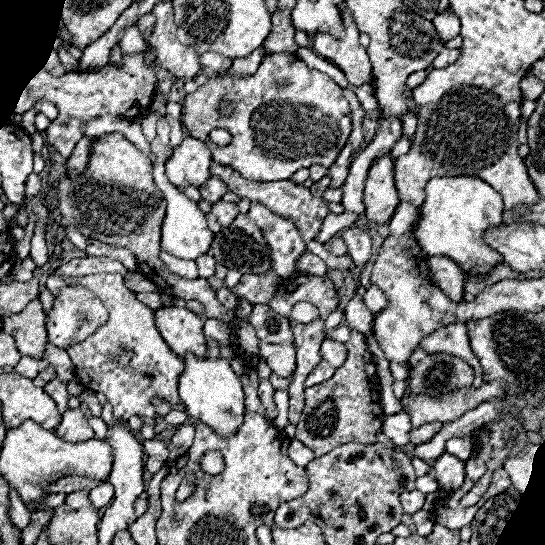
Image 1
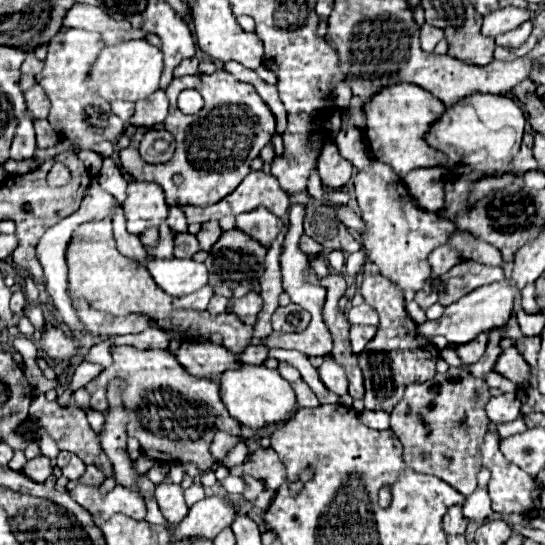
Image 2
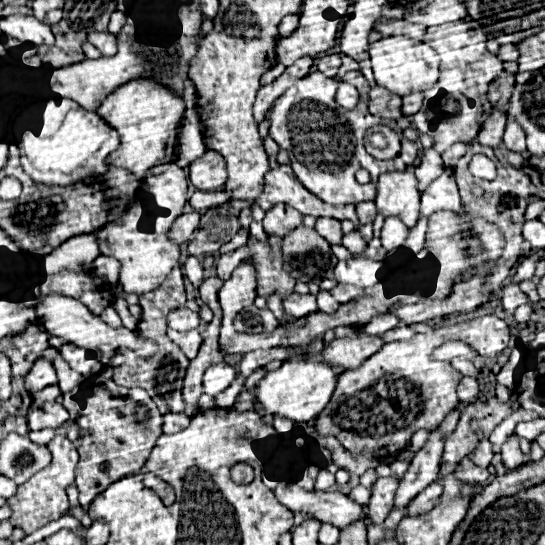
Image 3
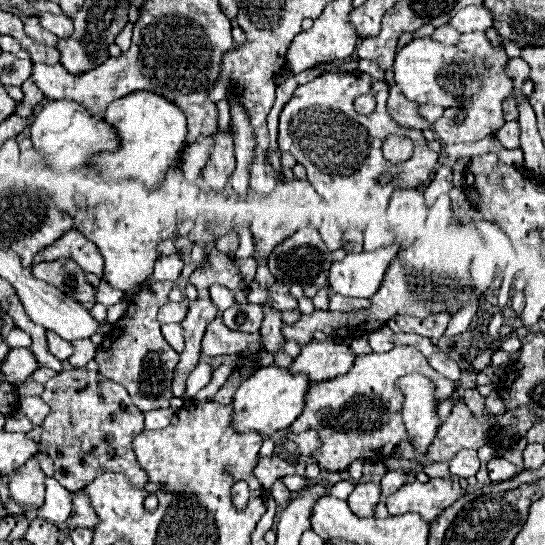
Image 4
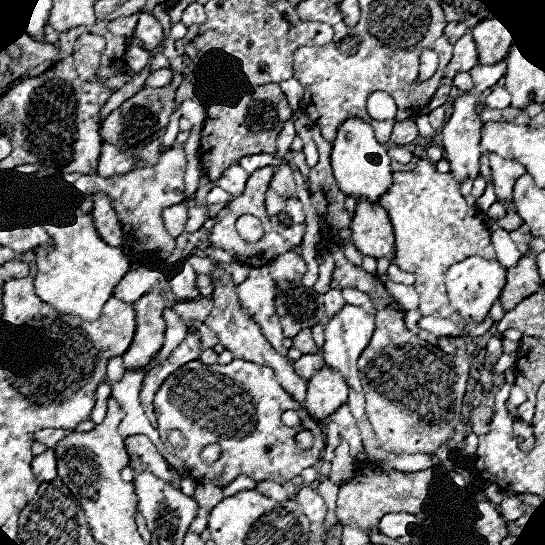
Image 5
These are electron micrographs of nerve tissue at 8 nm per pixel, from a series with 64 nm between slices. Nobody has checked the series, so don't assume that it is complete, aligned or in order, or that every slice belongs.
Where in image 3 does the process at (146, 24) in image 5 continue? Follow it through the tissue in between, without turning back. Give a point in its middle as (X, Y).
(42, 373)

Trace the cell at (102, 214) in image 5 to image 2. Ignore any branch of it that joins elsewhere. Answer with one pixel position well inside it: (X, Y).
(425, 185)

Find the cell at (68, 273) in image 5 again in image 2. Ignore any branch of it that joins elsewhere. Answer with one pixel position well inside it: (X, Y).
(395, 119)

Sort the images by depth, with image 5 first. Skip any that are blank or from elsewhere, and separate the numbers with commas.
5, 1, 4, 2, 3

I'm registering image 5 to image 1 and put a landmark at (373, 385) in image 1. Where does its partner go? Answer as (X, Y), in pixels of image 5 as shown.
(204, 138)

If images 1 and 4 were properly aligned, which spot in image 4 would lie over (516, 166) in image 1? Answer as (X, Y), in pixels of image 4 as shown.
(114, 68)

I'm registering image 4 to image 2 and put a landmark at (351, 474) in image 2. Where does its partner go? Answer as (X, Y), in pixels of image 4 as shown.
(184, 472)

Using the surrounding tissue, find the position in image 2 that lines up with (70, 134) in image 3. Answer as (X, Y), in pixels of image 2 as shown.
(468, 126)

